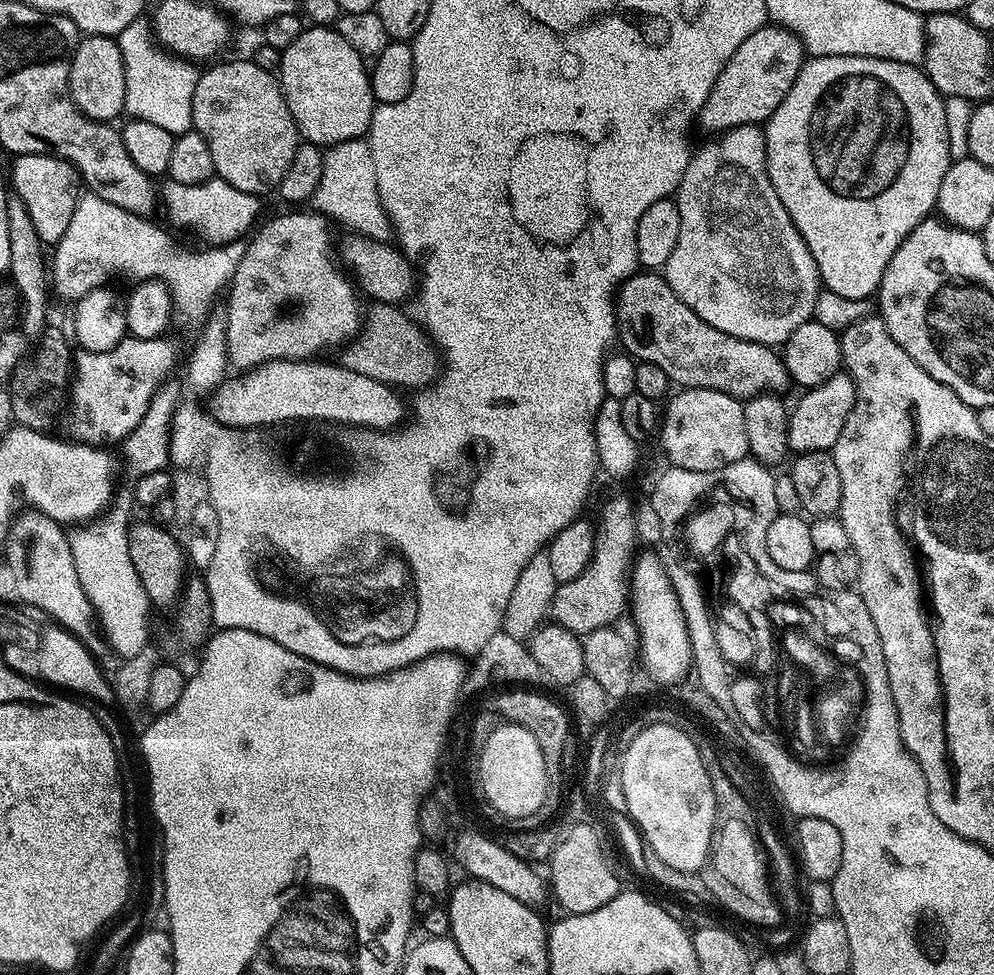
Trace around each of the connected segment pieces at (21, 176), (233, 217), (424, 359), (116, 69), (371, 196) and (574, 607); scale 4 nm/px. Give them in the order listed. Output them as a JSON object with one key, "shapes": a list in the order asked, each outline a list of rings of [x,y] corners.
{"shapes":[[[[42,154],[13,155],[11,160],[12,184],[10,183],[10,188],[15,199],[24,203],[34,226],[42,230],[43,243],[48,246],[57,245],[66,233],[71,216],[75,212],[78,199],[76,169],[65,160],[57,159],[56,156],[43,156]]],[[[215,176],[192,186],[169,180],[164,184],[161,192],[159,189],[158,196],[164,202],[169,220],[174,224],[196,228],[209,245],[225,245],[239,240],[257,223],[261,199],[255,193],[235,189],[220,177]]],[[[379,303],[377,309],[368,328],[368,338],[343,357],[344,367],[389,386],[427,389],[437,379],[436,367],[442,364],[441,357],[440,360],[436,357],[438,348],[432,336],[417,321],[416,325],[410,317],[403,316],[399,307]]],[[[85,35],[72,55],[68,85],[80,112],[92,120],[115,121],[115,116],[124,112],[126,102],[126,70],[119,43],[110,36]]],[[[367,139],[347,140],[331,145],[324,152],[322,179],[318,181],[318,190],[314,190],[310,204],[321,215],[353,228],[361,237],[385,242],[393,239],[393,221],[380,200],[378,182],[374,174],[374,158],[370,154]]],[[[612,496],[600,512],[600,525],[595,525],[590,562],[578,578],[559,585],[553,596],[551,619],[581,638],[590,630],[613,627],[624,612],[624,603],[630,600],[630,573],[635,556],[636,508],[628,496]]]]}

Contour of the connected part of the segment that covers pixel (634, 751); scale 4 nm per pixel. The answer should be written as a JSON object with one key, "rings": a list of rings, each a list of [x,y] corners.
{"rings":[[[649,723],[623,749],[624,761],[620,764],[620,788],[624,791],[627,815],[640,830],[645,845],[653,848],[658,858],[676,870],[699,873],[708,860],[712,848],[712,832],[716,829],[716,795],[698,758],[698,750],[691,736],[669,724]]]}

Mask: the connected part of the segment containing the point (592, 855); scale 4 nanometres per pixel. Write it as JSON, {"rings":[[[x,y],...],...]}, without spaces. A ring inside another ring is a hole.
{"rings":[[[576,824],[565,831],[560,845],[554,850],[550,861],[550,892],[565,909],[565,913],[577,916],[598,910],[598,906],[606,906],[610,898],[622,891],[622,884],[612,873],[608,860],[604,857],[604,848],[600,845],[600,836],[588,824]]]}

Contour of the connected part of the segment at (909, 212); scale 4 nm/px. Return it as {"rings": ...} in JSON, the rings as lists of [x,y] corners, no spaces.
{"rings":[[[812,56],[805,59],[782,106],[763,125],[768,177],[802,234],[827,291],[868,300],[879,289],[894,250],[914,226],[933,215],[938,186],[953,161],[944,102],[917,65],[869,56]]]}

